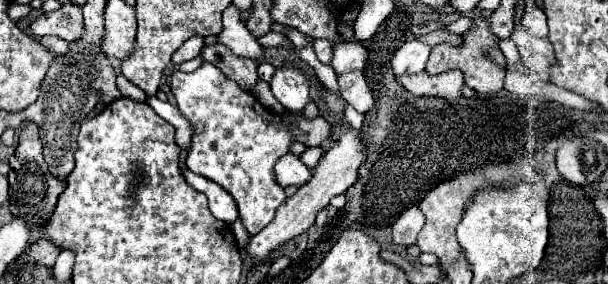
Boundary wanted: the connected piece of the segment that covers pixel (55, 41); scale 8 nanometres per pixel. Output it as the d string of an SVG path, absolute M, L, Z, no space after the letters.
M44 36L44 38L40 38L40 42L42 42L44 46L48 46L48 48L52 48L52 50L58 52L58 54L64 54L64 52L70 50L70 42L60 40L58 36Z

